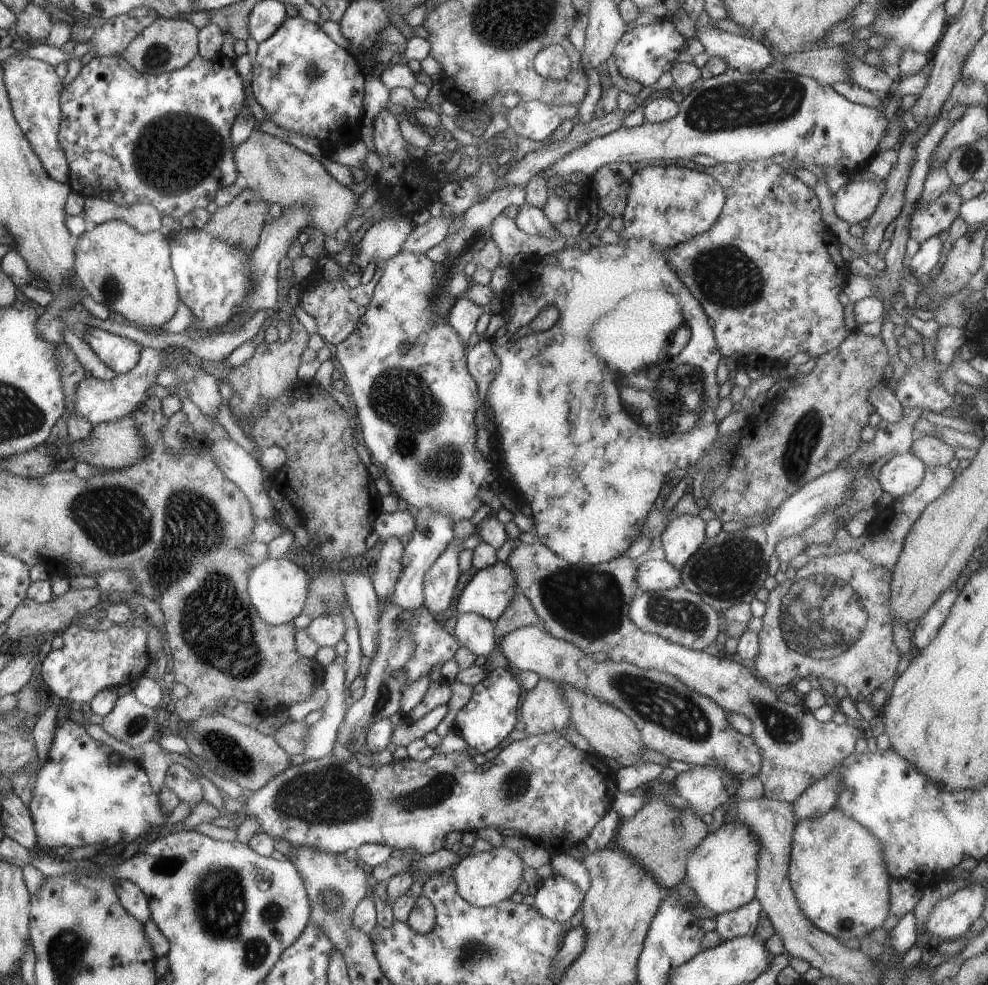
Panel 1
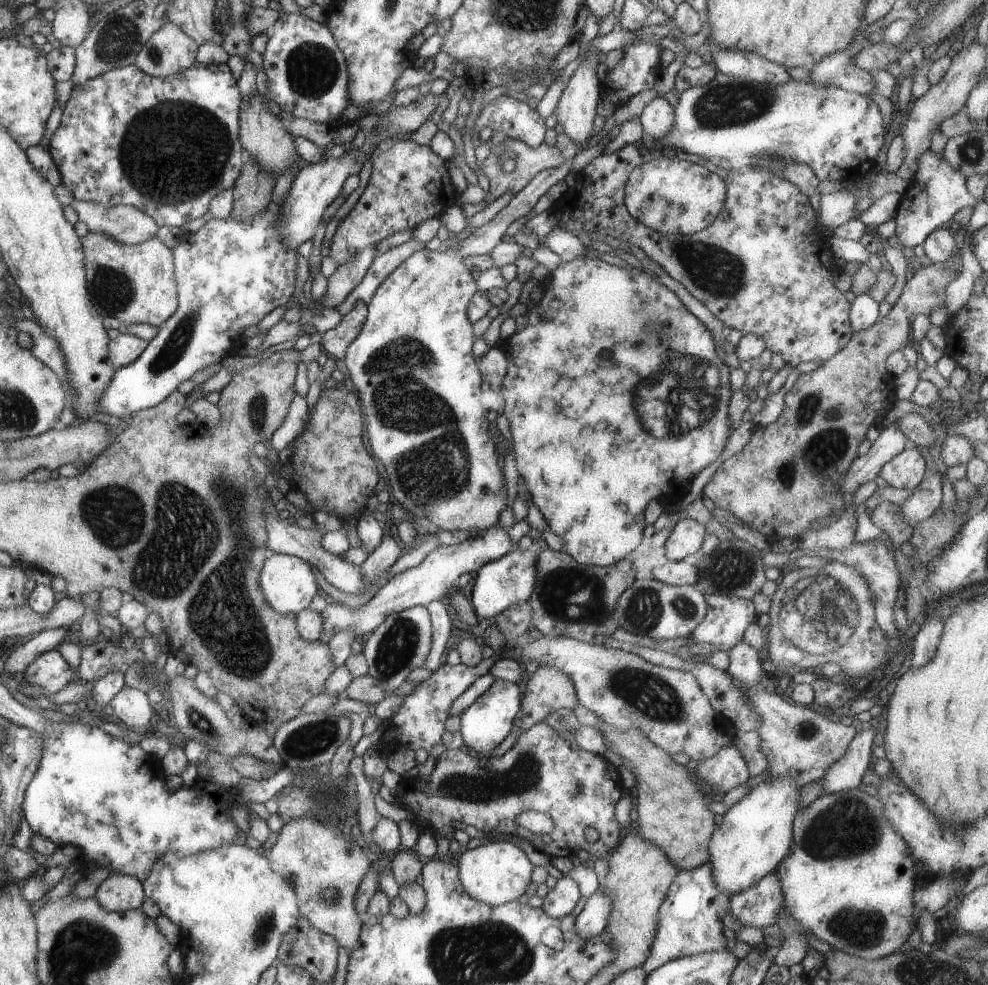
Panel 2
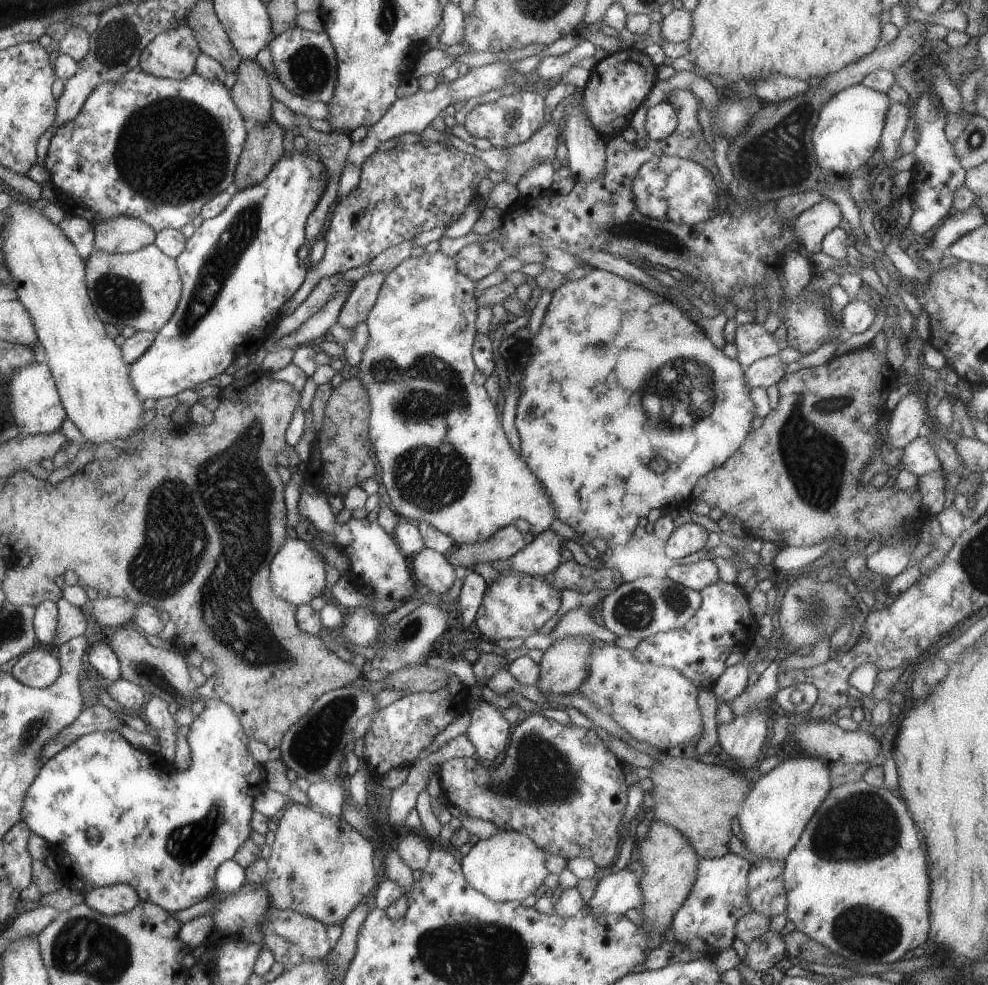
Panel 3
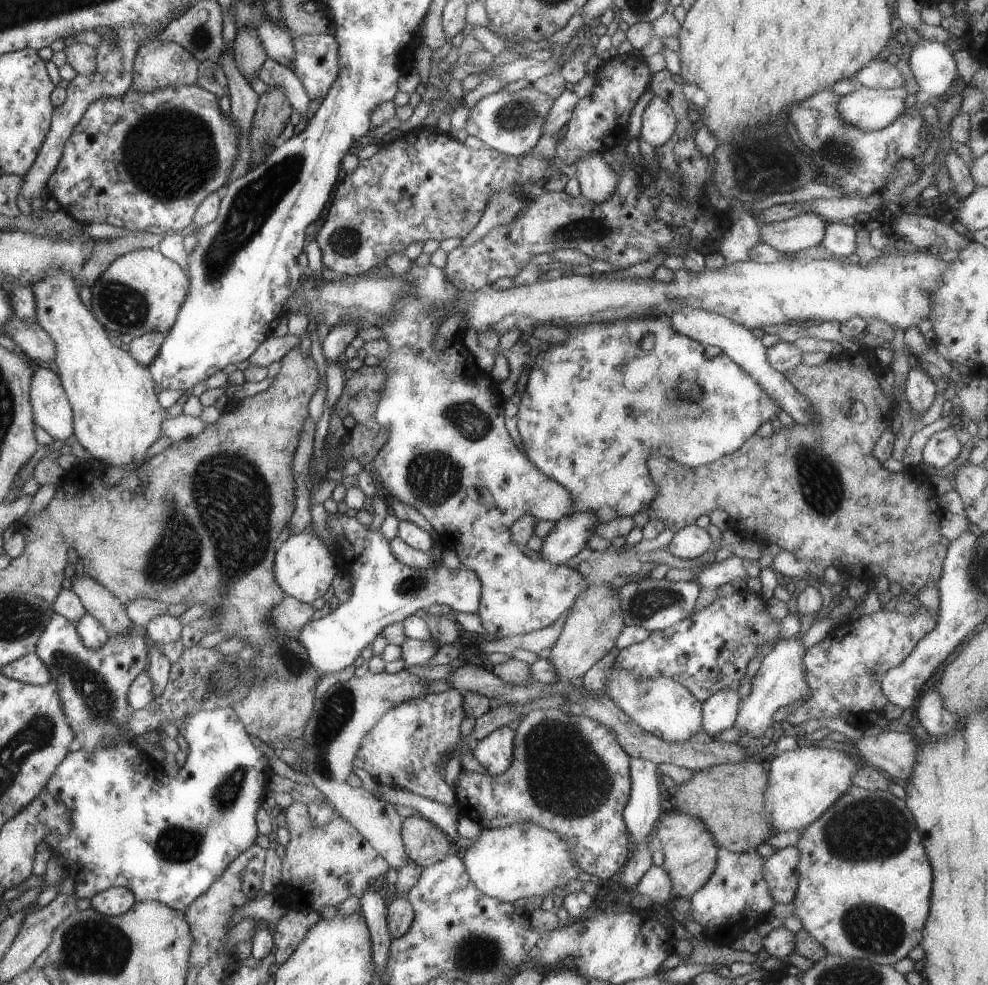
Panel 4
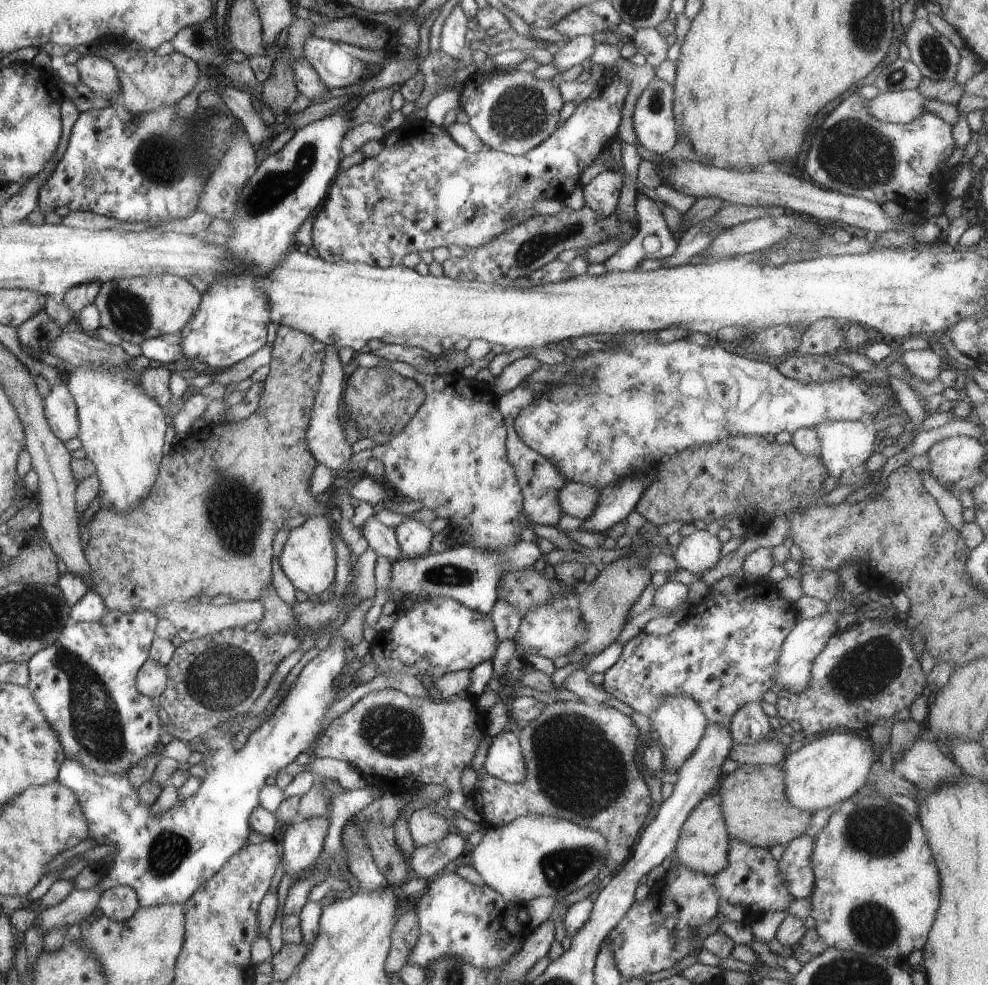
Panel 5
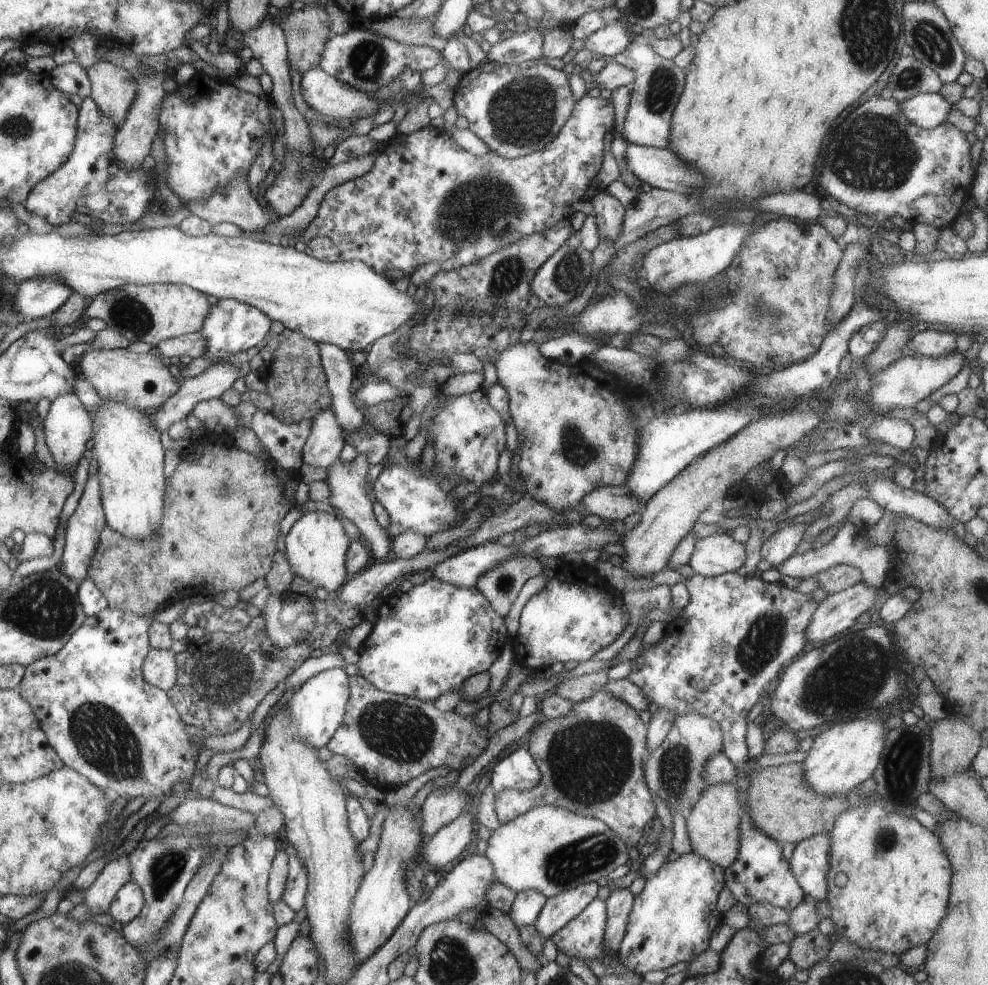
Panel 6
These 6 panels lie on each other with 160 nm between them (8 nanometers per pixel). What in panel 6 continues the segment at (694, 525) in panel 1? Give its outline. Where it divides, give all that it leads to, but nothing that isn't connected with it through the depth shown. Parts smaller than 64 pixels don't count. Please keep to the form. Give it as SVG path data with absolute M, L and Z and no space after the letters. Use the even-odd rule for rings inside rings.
M713 535L696 541L689 565L696 575L717 577L736 572L744 564L747 554L744 544L730 535Z

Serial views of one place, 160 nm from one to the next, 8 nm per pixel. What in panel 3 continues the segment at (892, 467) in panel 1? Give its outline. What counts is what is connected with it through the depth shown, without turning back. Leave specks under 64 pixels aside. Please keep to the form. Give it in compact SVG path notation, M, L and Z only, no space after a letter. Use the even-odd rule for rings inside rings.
M920 435L913 440L904 450L901 459L904 468L916 476L932 471L940 471L941 460L935 451L935 442L930 435Z

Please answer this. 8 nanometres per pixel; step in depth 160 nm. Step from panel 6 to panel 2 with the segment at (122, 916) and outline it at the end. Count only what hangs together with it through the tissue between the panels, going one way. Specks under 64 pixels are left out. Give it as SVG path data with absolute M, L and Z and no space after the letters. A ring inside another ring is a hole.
M112 874L102 881L94 896L108 911L126 913L140 909L146 901L146 889L132 875Z

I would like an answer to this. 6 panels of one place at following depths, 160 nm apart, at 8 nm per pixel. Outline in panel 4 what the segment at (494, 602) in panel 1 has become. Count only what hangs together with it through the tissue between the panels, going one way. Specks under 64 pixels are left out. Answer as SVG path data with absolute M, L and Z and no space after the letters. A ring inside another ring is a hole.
M576 511L561 518L552 533L544 538L542 550L536 557L557 565L564 565L588 546L599 522L594 513Z

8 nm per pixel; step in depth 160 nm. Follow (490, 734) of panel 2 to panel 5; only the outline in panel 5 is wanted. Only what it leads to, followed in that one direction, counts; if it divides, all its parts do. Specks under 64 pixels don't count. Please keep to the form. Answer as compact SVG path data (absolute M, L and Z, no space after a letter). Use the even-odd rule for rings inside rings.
M504 730L493 737L483 769L488 775L501 781L522 783L527 777L527 766L518 736Z

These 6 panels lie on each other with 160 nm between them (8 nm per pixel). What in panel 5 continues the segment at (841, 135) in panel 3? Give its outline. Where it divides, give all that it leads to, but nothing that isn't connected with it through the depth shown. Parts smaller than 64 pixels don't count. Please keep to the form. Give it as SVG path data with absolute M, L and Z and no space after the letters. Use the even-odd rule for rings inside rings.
M918 89L880 92L877 98L869 100L868 110L869 113L879 121L908 124L927 111L926 101L927 98Z

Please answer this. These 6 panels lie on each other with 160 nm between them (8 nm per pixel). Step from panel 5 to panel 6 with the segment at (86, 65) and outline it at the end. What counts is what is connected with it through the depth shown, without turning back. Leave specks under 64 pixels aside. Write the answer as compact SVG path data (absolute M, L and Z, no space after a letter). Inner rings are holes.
M101 58L95 65L87 69L87 73L91 79L90 96L95 99L104 116L114 123L114 128L116 133L118 133L118 128L123 124L132 101L137 97L138 85L133 71L126 65L116 64L113 60L104 60Z

